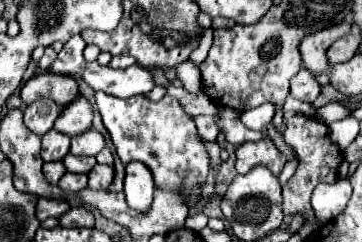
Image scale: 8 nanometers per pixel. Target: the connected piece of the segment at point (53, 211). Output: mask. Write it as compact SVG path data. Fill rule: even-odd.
M38 199L38 207L36 207L36 217L40 221L48 219L48 217L60 217L70 209L70 205L62 199Z

